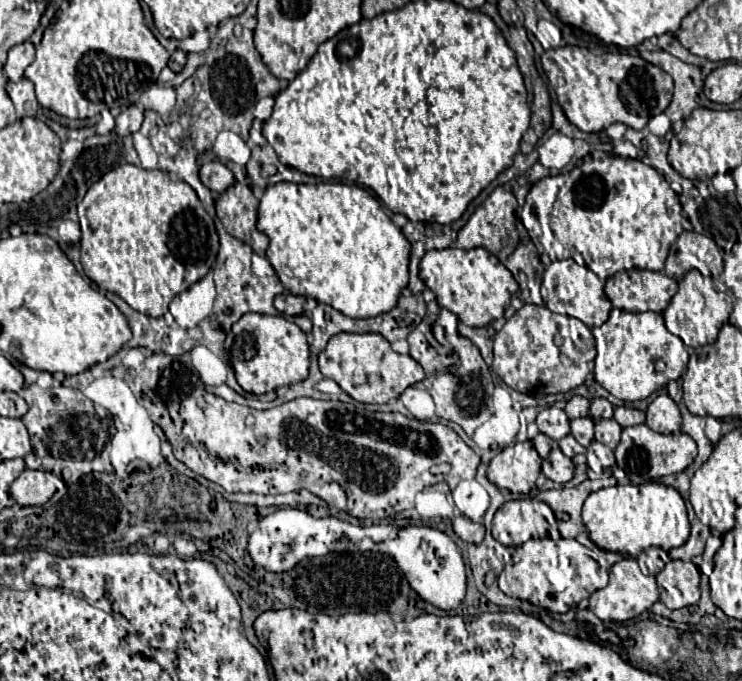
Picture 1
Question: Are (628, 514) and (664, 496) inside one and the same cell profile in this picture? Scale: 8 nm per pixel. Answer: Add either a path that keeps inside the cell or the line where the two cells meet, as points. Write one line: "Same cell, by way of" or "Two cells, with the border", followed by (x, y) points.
Same cell, by way of (635, 516), (645, 499)

